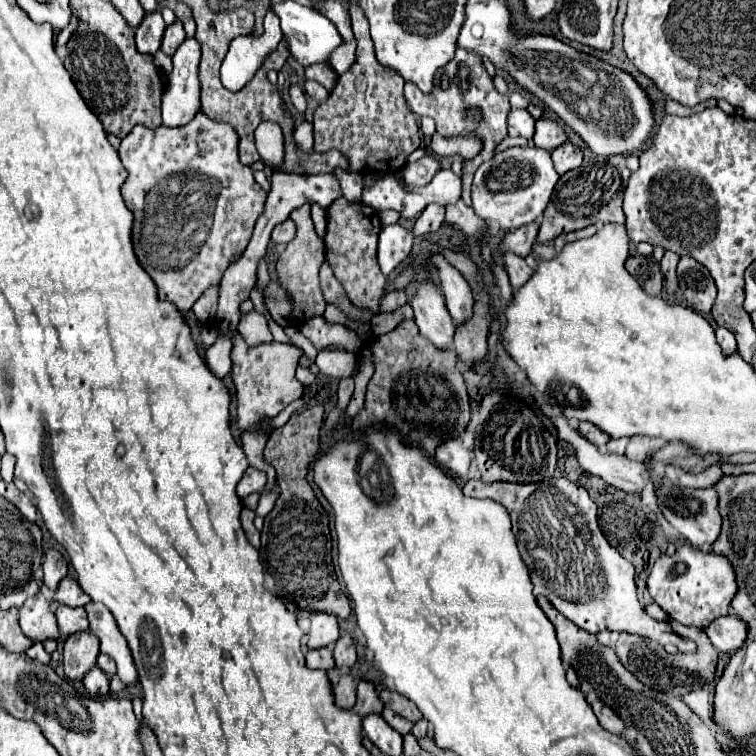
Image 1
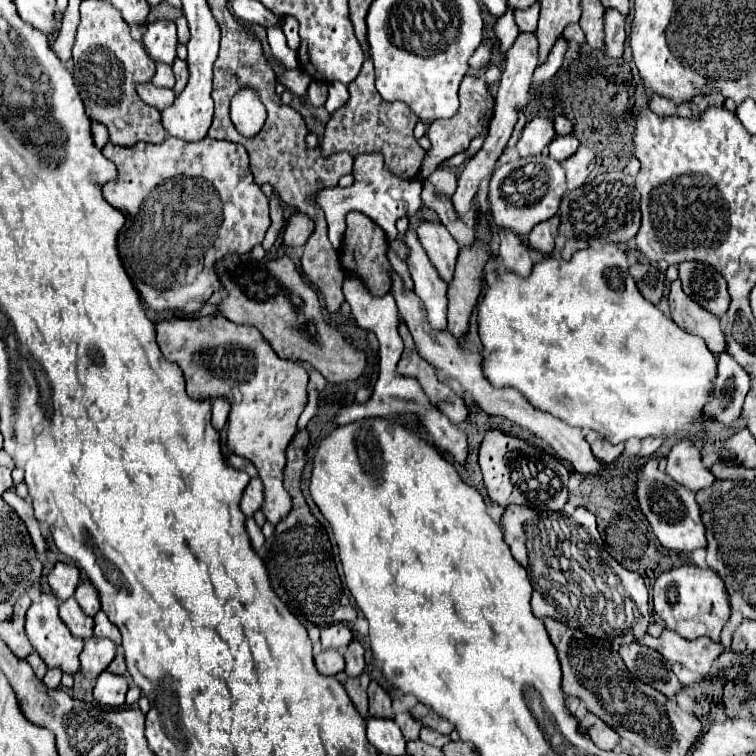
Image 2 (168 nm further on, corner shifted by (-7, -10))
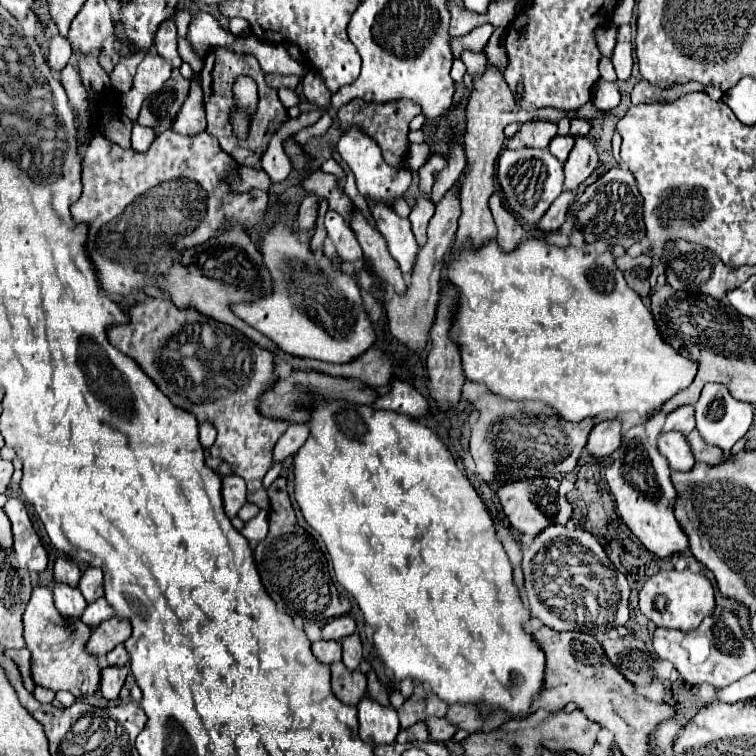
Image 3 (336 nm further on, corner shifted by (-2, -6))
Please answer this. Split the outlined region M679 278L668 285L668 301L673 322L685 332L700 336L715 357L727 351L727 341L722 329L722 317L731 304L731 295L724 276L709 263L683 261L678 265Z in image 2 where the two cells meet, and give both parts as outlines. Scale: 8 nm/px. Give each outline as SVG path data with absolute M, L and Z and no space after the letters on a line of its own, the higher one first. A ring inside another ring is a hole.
M698 260L683 261L679 263L678 269L683 293L709 313L722 318L731 304L724 276L709 263Z
M677 279L668 285L668 301L673 322L685 332L700 336L715 357L727 351L727 341L722 329L722 319L709 313L703 306L683 293L682 284Z

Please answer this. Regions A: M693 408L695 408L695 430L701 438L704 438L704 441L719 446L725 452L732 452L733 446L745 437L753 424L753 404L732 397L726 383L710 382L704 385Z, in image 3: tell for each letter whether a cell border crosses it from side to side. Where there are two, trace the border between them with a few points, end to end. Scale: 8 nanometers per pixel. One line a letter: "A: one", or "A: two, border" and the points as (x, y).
A: one

